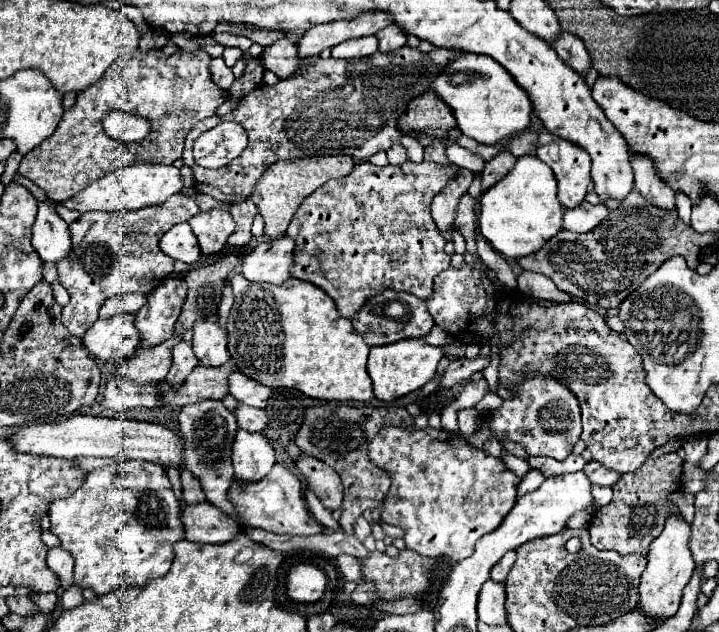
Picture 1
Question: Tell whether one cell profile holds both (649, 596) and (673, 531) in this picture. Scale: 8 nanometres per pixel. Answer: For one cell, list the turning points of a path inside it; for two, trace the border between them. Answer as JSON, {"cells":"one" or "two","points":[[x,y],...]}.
{"cells":"one","points":[[655,593],[663,562]]}

